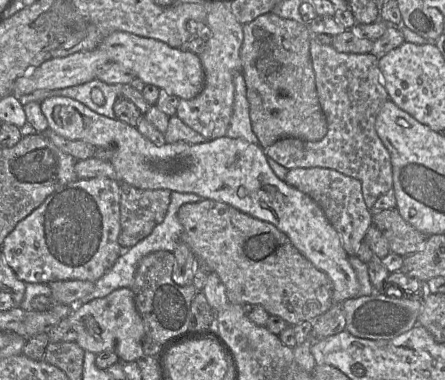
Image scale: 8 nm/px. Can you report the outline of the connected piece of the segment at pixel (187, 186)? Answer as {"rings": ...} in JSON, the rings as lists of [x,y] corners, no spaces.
{"rings":[[[50,97],[43,100],[40,107],[47,119],[48,128],[58,135],[69,140],[85,141],[96,148],[115,146],[116,152],[110,162],[114,167],[118,182],[127,183],[144,190],[167,189],[180,193],[194,193],[203,199],[226,203],[254,218],[269,222],[286,234],[294,247],[317,269],[329,277],[333,284],[333,303],[342,304],[345,300],[358,296],[360,283],[348,260],[348,254],[341,245],[339,234],[311,197],[278,178],[268,164],[265,150],[259,144],[256,145],[240,138],[223,136],[199,144],[179,141],[157,146],[145,138],[136,127],[118,119],[99,115],[72,98]]]}

